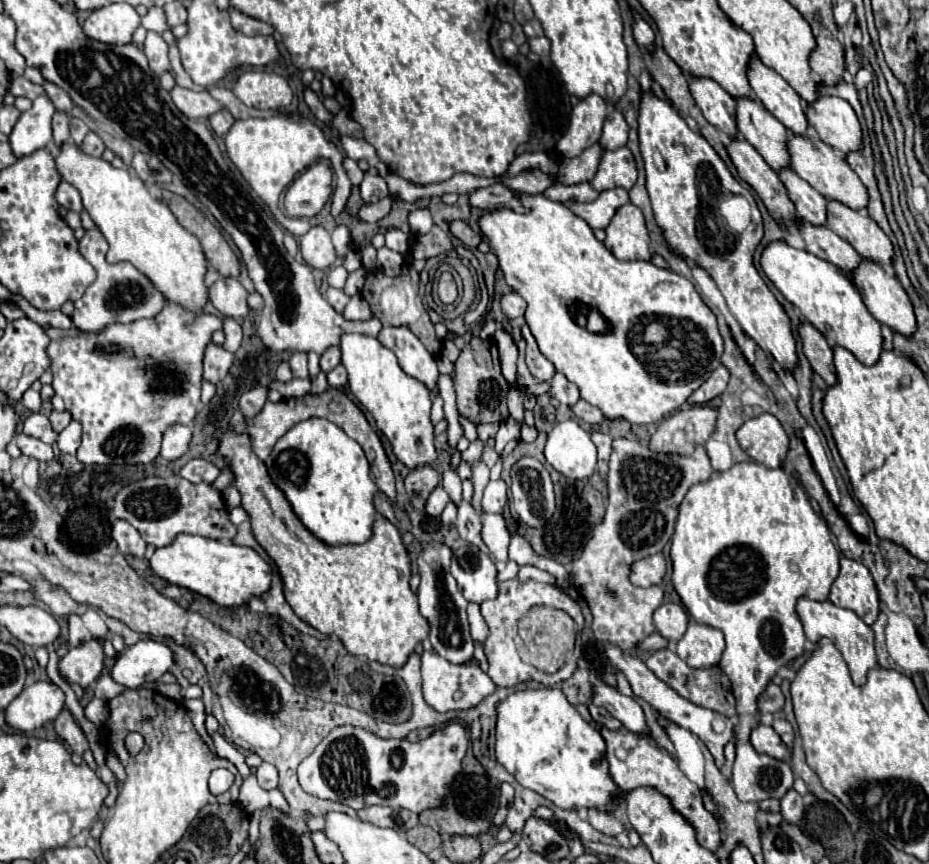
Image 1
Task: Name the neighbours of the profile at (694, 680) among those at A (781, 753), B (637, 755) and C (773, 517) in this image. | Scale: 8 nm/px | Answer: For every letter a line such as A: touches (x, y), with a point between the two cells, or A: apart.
A: apart
B: apart
C: touches (730, 687)

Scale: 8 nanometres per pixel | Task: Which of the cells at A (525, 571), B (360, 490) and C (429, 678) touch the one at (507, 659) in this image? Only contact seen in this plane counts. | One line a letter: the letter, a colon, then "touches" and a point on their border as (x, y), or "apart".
A: touches (535, 580)
B: apart
C: touches (491, 679)

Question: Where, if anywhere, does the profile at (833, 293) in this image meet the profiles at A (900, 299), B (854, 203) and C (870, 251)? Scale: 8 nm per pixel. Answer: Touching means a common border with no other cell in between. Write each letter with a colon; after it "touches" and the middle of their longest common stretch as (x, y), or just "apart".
A: touches (864, 302)
B: apart
C: apart

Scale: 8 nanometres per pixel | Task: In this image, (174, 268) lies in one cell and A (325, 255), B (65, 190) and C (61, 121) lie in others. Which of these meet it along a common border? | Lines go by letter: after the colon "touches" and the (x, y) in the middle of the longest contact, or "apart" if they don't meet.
A: apart
B: touches (76, 189)
C: touches (63, 145)

